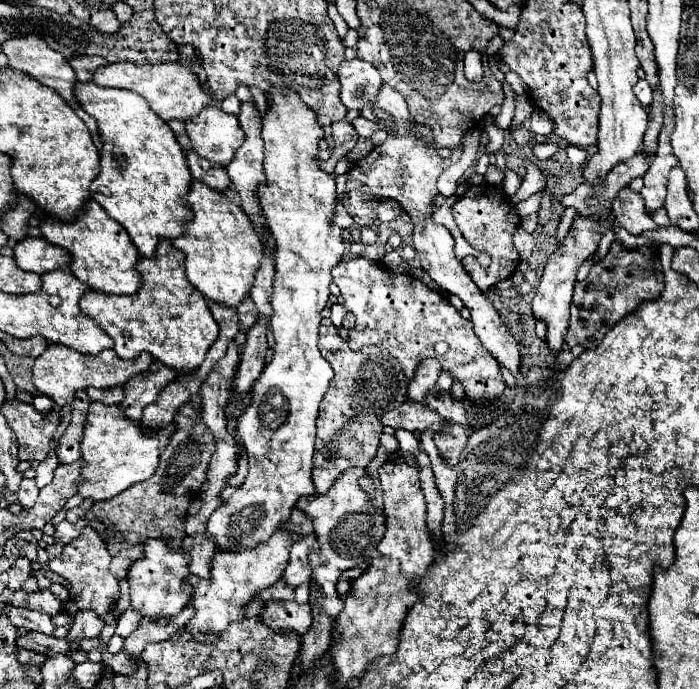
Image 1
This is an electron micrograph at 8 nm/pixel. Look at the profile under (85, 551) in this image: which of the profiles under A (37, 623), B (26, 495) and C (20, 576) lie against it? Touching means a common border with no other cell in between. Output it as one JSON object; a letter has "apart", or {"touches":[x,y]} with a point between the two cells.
{"A":"apart","B":"apart","C":"apart"}

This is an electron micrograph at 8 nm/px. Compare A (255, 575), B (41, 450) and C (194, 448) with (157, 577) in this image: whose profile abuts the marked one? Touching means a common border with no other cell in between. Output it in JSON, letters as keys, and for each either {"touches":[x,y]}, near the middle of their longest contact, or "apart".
{"A":{"touches":[191,586]},"B":"apart","C":{"touches":[142,549]}}

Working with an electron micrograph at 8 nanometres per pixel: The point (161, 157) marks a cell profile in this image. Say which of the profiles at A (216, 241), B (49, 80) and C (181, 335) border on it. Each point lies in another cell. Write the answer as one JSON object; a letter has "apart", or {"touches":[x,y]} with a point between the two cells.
{"A":{"touches":[190,209]},"B":{"touches":[88,115]},"C":{"touches":[155,249]}}

